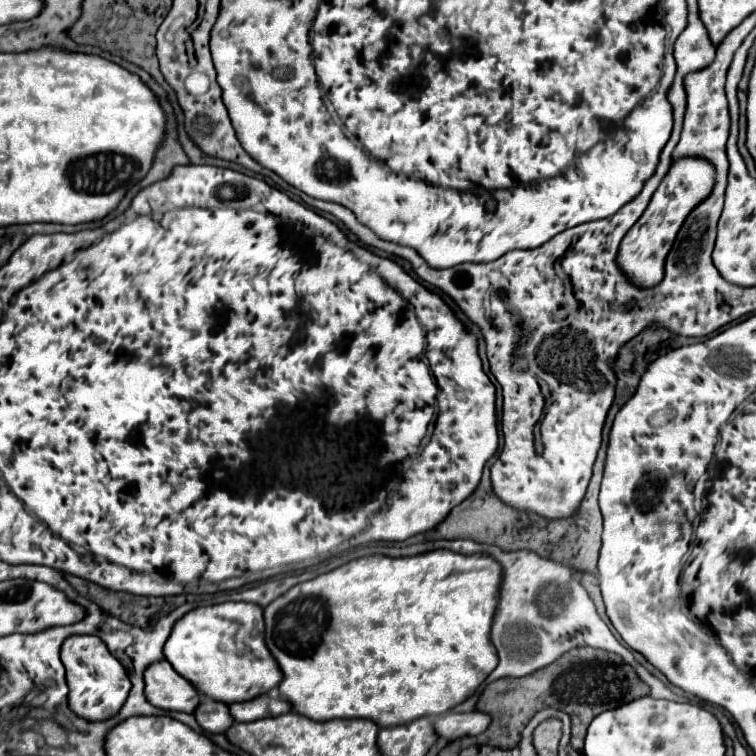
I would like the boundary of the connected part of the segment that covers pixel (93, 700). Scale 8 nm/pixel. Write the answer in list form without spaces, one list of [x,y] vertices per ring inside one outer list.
[[[75,634],[69,636],[61,646],[61,662],[66,670],[66,681],[69,687],[68,706],[87,720],[107,720],[119,712],[131,682],[123,666],[111,656],[103,640],[93,634]]]

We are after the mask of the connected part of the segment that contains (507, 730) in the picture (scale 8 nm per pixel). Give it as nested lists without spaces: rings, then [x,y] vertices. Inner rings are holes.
[[[575,648],[553,664],[557,666],[547,666],[525,678],[503,678],[493,684],[487,684],[475,706],[475,710],[485,710],[491,716],[489,728],[479,738],[481,742],[503,750],[515,748],[521,740],[521,732],[527,726],[527,722],[539,710],[549,706],[555,710],[563,710],[571,716],[573,724],[571,744],[575,750],[583,750],[585,730],[597,714],[619,708],[635,698],[649,696],[647,684],[641,682],[635,670],[629,664],[625,664],[621,656],[613,652],[595,648],[579,648],[579,650]]]

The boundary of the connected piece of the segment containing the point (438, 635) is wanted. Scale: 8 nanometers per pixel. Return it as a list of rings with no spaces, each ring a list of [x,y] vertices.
[[[433,550],[411,558],[387,558],[387,556],[365,556],[359,560],[351,560],[327,574],[321,574],[313,580],[301,582],[293,586],[289,592],[273,600],[265,608],[265,644],[273,658],[277,660],[283,680],[279,684],[281,696],[291,704],[291,708],[307,718],[315,718],[317,722],[333,720],[333,718],[365,718],[375,722],[379,728],[407,724],[411,720],[423,716],[437,716],[445,714],[447,710],[455,708],[463,700],[475,694],[481,682],[495,670],[497,652],[491,644],[491,622],[495,604],[499,598],[501,586],[501,566],[491,556],[463,556],[451,550]]]

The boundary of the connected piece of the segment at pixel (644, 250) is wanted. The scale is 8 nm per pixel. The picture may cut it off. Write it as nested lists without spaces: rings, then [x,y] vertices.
[[[683,158],[671,164],[667,176],[663,178],[657,192],[653,194],[647,210],[631,228],[631,232],[627,232],[627,236],[623,238],[623,244],[619,244],[617,264],[619,268],[623,268],[623,274],[633,284],[637,284],[637,288],[651,288],[659,284],[659,280],[663,280],[665,256],[671,250],[683,220],[699,202],[707,198],[713,182],[715,182],[715,168],[711,162],[707,164],[707,160]]]

